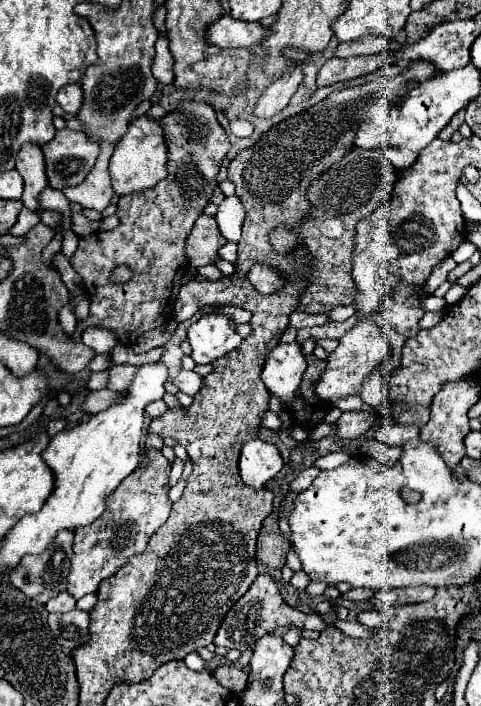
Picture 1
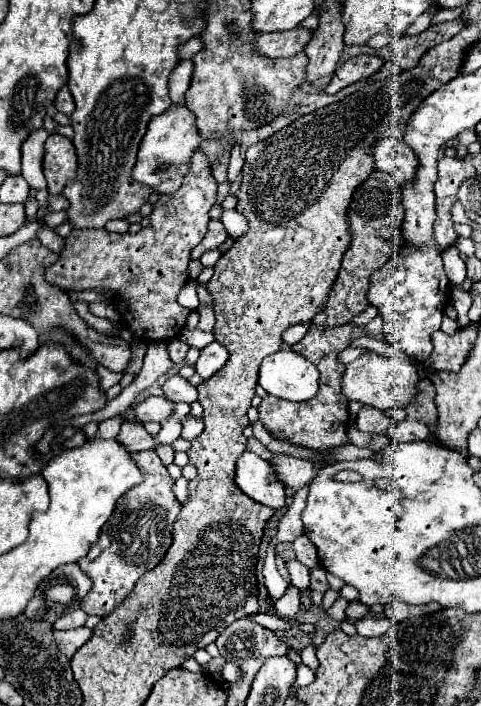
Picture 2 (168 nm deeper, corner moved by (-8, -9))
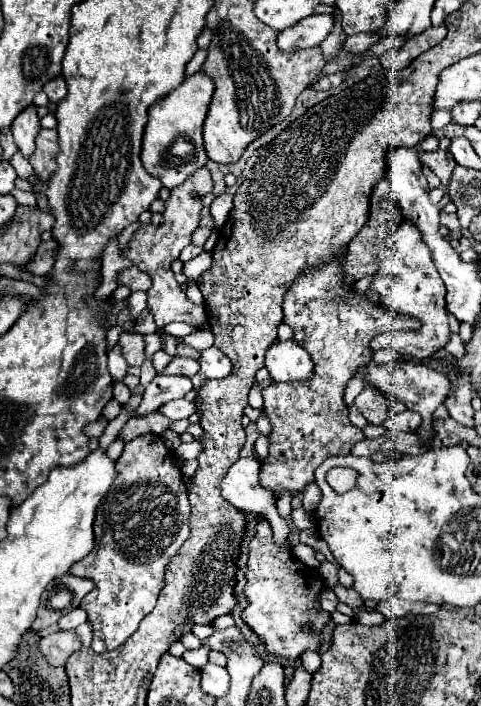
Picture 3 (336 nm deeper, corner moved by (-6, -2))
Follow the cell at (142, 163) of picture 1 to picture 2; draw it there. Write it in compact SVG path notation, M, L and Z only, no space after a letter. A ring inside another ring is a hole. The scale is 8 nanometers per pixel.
M171 105L165 111L165 115L161 113L151 117L147 133L139 145L133 179L153 187L161 195L175 193L181 187L183 177L189 173L189 163L193 153L199 149L201 149L201 143L199 143L199 133L195 127L193 113L185 105Z

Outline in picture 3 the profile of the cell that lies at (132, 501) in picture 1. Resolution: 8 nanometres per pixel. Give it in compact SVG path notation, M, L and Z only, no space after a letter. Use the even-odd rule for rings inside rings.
M145 434L127 442L115 468L119 470L119 474L111 490L99 504L95 516L95 548L87 558L79 560L69 570L75 576L95 580L95 588L81 600L81 608L87 612L87 618L91 620L91 650L95 650L97 654L119 648L137 630L141 618L145 618L157 602L157 596L163 588L163 574L169 558L177 554L179 546L189 536L187 486L181 482L181 472L173 466L173 456L159 436Z

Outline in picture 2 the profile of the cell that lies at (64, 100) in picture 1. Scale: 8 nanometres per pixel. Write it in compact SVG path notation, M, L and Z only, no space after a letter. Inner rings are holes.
M65 87L65 89L61 89L59 93L57 93L57 97L55 97L55 107L57 107L57 111L61 111L61 113L65 113L65 115L71 115L73 113L73 109L75 109L75 103L73 103L73 97L71 97L71 93L69 93L69 89Z

